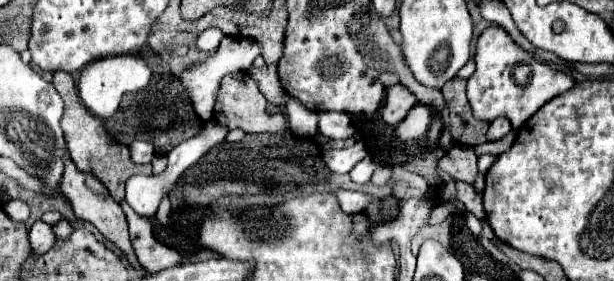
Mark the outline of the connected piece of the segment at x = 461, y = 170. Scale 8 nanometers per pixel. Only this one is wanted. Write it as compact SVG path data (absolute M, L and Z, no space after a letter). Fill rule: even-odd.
M454 145L438 163L440 169L444 169L450 177L454 177L456 181L464 181L474 185L476 175L478 175L478 165L476 165L476 153L474 149L468 147L460 147Z

